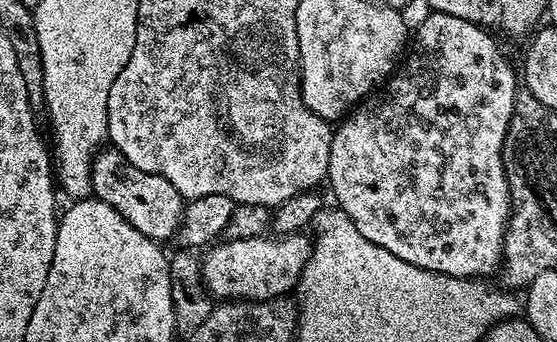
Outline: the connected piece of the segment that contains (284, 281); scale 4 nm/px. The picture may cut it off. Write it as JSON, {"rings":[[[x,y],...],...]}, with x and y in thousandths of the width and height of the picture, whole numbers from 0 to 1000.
{"rings":[[[544,678],[513,681],[506,699],[476,687],[456,699],[397,702],[382,713],[372,731],[375,740],[363,751],[366,842],[397,883],[433,874],[492,880],[508,871],[508,857],[522,860],[553,763],[557,705],[546,690]]]}

